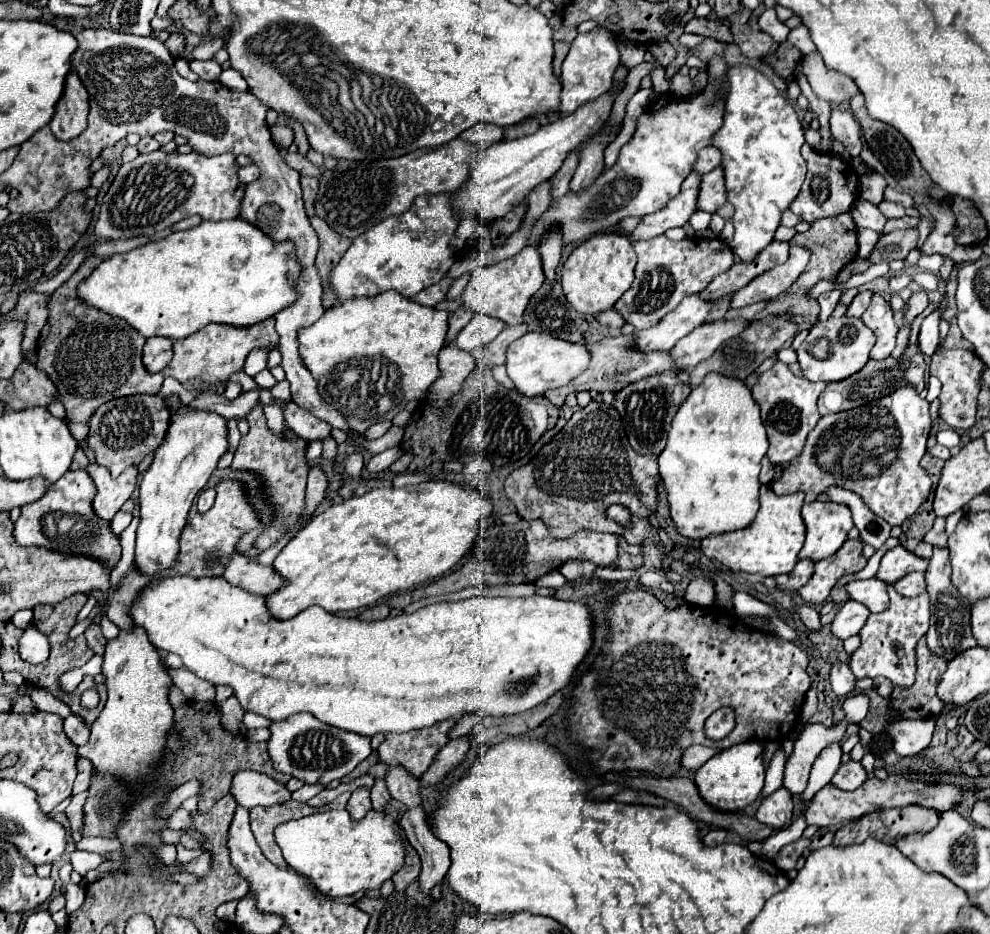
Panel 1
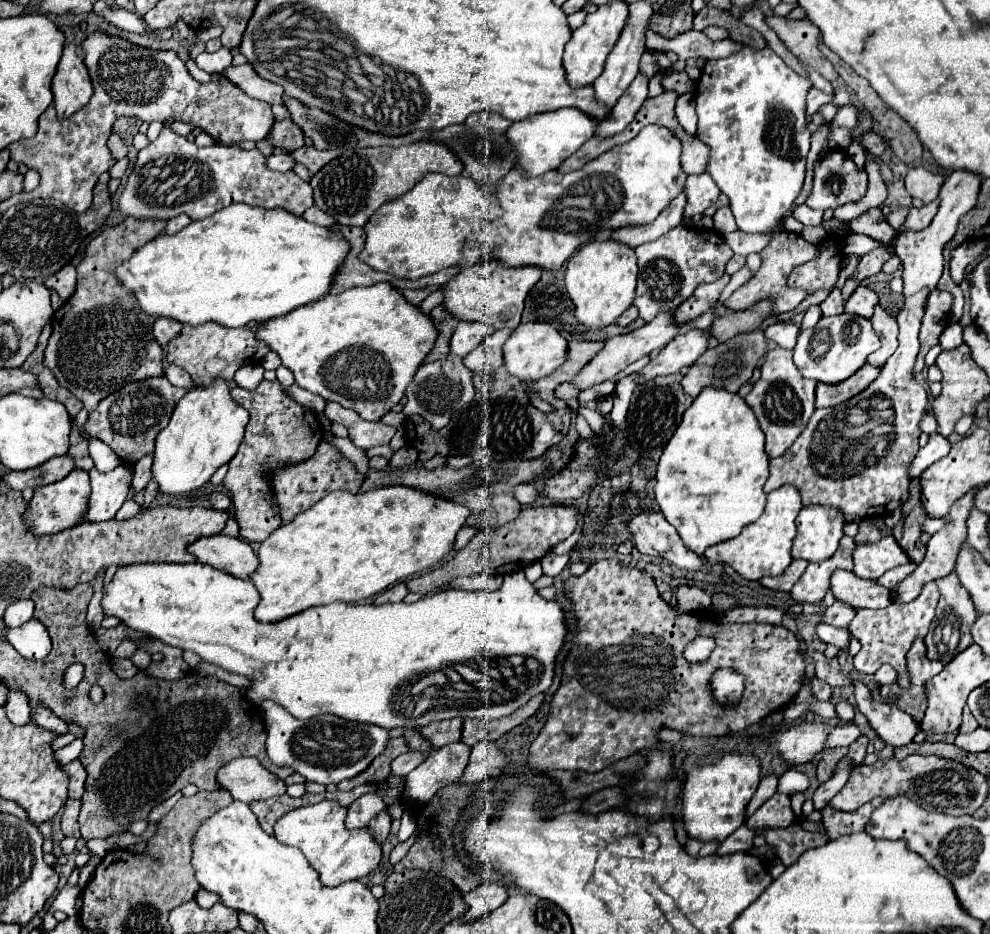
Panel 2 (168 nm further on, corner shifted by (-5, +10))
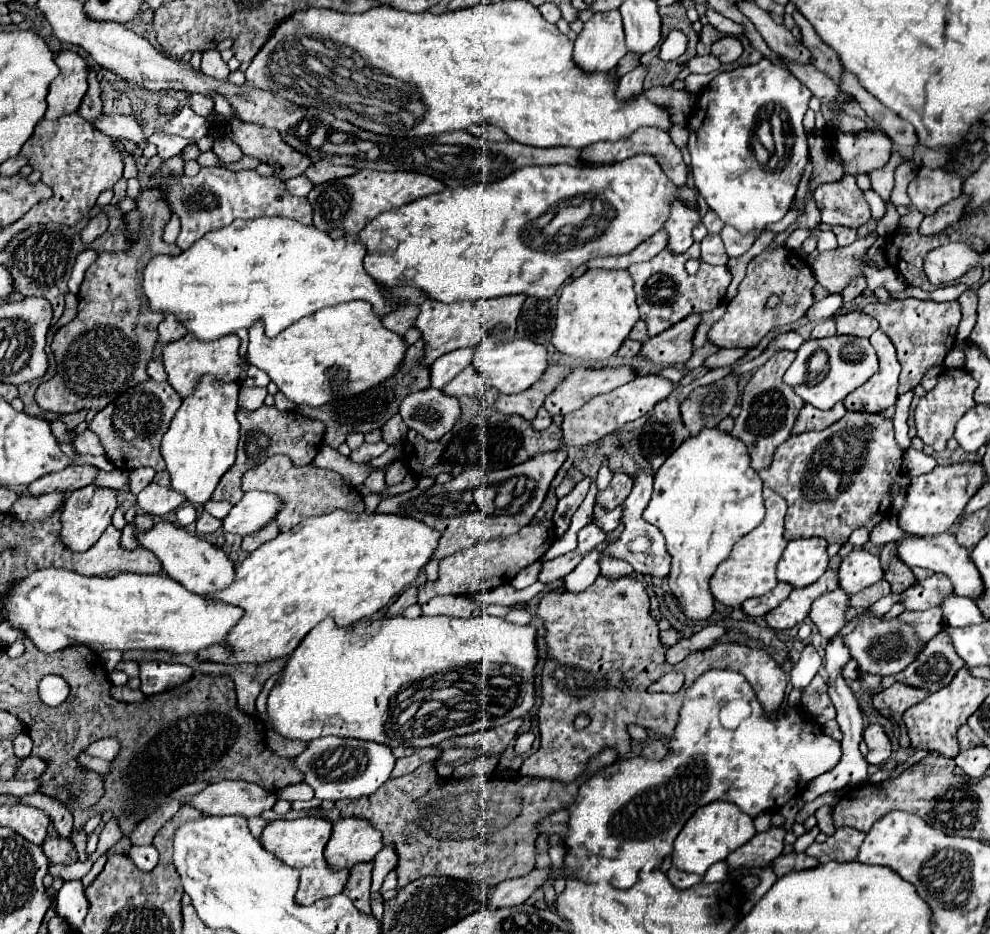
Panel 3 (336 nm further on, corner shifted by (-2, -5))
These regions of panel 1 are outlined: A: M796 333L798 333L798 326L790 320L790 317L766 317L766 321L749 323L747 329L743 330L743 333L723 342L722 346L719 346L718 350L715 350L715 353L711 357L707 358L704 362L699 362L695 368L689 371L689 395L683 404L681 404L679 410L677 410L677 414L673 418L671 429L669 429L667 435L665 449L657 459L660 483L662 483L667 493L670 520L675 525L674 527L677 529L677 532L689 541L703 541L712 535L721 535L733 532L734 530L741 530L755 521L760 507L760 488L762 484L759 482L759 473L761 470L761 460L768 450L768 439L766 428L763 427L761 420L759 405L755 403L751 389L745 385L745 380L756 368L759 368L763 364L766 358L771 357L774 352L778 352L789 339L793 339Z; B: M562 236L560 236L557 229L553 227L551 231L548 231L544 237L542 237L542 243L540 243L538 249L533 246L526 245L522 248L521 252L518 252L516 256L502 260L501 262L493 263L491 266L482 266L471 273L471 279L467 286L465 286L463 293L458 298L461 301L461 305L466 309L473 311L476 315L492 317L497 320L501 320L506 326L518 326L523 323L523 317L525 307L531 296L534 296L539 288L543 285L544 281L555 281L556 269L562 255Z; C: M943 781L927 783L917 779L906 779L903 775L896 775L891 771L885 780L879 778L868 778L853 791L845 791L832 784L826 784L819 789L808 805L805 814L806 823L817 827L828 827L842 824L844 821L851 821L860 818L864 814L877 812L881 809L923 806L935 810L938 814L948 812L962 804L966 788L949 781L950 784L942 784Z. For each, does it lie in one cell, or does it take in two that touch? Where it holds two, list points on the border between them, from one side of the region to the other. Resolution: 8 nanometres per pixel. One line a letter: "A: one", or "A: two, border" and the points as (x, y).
A: two, border (744, 381), (711, 371), (699, 385), (689, 390)
B: two, border (538, 249), (541, 266), (547, 279)
C: one

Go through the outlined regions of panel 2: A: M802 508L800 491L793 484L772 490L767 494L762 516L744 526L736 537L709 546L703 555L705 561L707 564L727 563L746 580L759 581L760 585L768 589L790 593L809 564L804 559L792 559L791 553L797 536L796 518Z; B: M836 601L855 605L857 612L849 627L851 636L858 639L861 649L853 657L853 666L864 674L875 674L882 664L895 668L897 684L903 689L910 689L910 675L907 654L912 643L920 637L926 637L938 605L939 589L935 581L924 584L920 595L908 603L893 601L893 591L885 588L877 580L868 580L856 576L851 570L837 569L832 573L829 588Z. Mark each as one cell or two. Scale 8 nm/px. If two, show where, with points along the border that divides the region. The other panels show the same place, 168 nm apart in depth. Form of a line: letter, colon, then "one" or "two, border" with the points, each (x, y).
A: two, border (793, 559), (789, 566), (780, 573), (765, 575), (759, 581)
B: two, border (893, 601), (883, 608), (859, 607), (857, 609)

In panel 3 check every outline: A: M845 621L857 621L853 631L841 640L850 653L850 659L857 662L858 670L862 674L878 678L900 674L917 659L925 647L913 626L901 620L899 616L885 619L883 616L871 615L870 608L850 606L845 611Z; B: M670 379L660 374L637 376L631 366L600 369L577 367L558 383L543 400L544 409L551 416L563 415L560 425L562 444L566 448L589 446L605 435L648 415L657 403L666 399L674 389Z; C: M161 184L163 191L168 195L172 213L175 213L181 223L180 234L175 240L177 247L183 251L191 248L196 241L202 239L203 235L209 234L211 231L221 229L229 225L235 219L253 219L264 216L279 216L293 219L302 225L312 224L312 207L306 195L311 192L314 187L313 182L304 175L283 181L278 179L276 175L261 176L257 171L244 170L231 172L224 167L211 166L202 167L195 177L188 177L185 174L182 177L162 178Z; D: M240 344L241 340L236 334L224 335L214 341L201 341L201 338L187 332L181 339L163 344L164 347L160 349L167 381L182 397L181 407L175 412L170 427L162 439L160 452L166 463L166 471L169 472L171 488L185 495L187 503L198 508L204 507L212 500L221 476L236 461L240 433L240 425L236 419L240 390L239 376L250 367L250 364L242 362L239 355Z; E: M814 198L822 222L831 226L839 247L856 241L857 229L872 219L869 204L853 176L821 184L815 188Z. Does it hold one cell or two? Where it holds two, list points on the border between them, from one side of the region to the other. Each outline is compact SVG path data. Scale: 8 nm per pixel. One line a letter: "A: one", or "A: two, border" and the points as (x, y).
A: one
B: two, border (636, 375), (613, 390), (596, 394), (581, 406), (563, 416)
C: two, border (284, 181), (285, 187), (291, 193), (305, 197)
D: two, border (238, 382), (227, 382), (212, 374), (205, 373), (197, 380), (195, 388), (182, 398)
E: two, border (831, 226), (840, 225), (856, 230)

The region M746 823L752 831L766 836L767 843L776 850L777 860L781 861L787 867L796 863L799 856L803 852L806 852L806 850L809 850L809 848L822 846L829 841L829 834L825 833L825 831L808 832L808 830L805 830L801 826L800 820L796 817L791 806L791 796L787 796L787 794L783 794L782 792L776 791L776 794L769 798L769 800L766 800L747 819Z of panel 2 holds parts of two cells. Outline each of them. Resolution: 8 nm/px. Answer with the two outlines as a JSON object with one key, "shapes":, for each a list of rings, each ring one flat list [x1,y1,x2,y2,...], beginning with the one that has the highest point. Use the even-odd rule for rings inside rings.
{"shapes":[[[777,792,766,800,746,821,752,831,761,828,787,827,799,820,791,806,791,796]],[[800,820,787,827,757,829,756,833,766,836,767,843,776,850,777,860,787,867,796,863,809,848,822,846,829,841,829,834,825,831,808,832,801,826]]]}

